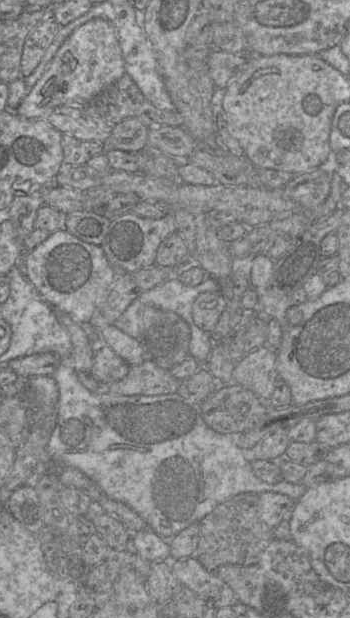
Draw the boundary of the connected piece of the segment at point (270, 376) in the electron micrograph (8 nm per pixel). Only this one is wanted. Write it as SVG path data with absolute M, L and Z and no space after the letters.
M262 346L249 353L235 364L232 383L240 384L262 399L269 400L279 378L275 367L276 351Z

